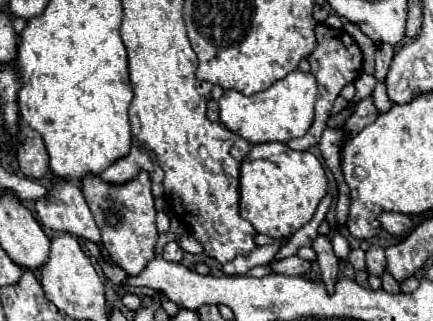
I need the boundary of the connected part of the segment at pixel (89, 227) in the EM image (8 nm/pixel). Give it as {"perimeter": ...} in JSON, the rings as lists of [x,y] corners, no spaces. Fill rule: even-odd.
{"perimeter":[[[72,179],[58,181],[60,183],[52,183],[52,189],[46,193],[46,197],[36,201],[36,215],[40,217],[40,223],[44,227],[66,231],[102,247],[100,229],[94,223],[78,183]]]}

